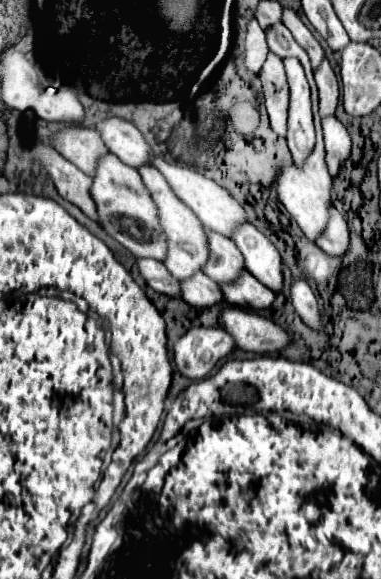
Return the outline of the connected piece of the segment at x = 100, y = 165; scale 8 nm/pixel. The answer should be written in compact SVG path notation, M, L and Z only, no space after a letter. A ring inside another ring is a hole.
M105 154L95 164L95 174L91 176L91 188L89 194L97 208L97 222L99 226L115 238L123 248L127 248L133 256L143 258L155 258L163 260L165 250L165 238L163 230L159 230L159 218L155 204L151 202L151 196L147 194L147 188L143 182L139 182L139 174L113 154Z

